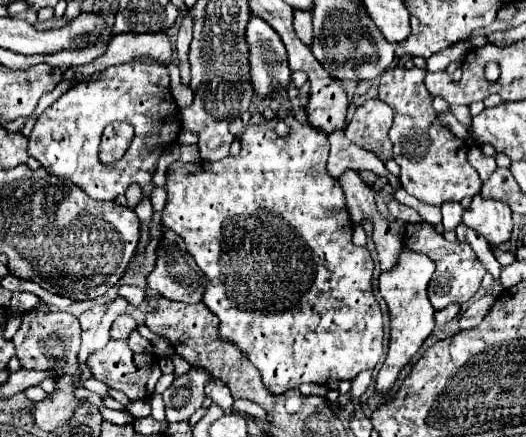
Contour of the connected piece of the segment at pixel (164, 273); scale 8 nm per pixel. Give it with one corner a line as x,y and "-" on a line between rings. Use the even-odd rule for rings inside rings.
162,225
162,239
156,247
156,265
152,273
146,277
146,281
148,281
148,287
156,289
162,297
170,297
172,301
184,301
184,303
202,301
202,293
208,283
200,267
194,263
192,255
186,251
182,237
164,225

